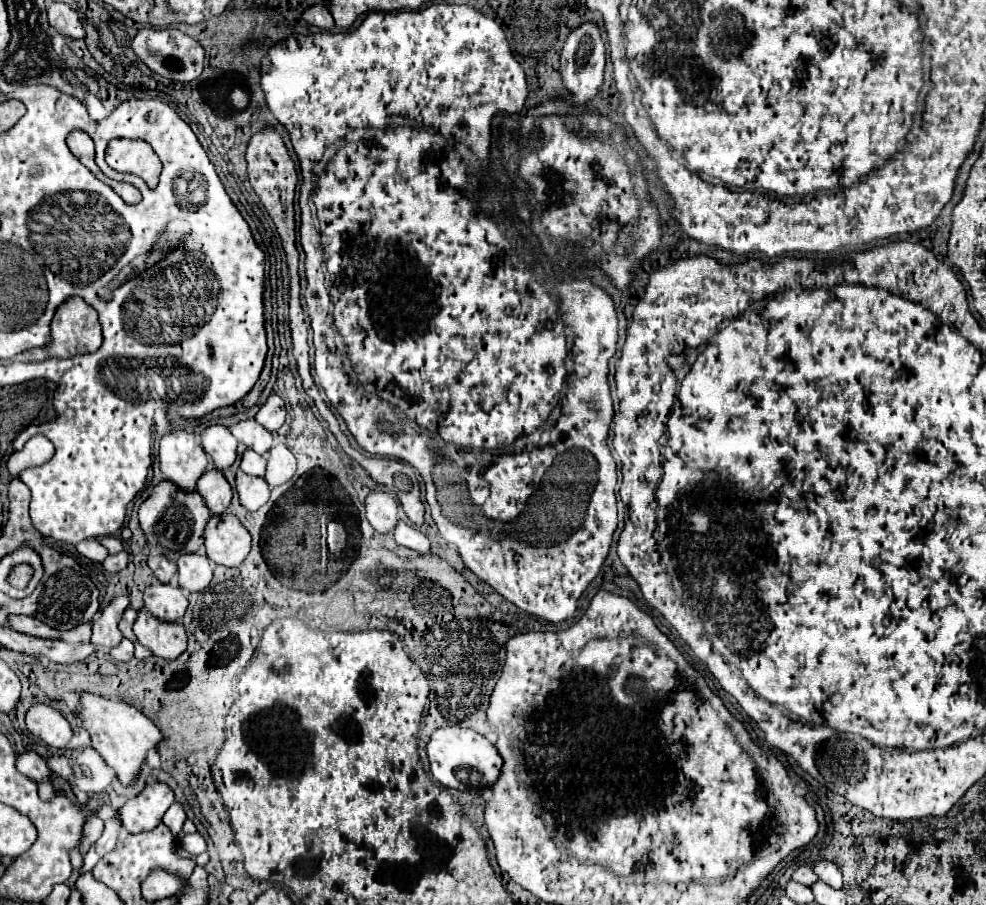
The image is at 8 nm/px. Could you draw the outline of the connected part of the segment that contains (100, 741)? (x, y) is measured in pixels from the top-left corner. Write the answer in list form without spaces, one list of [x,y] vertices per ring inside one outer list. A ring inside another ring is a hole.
[[[81,694],[81,706],[83,706],[81,712],[83,726],[91,734],[91,746],[117,772],[117,778],[123,786],[133,786],[141,772],[141,766],[147,760],[147,752],[157,750],[159,742],[163,740],[163,734],[145,714],[141,714],[137,708],[125,702],[105,700],[93,694]]]

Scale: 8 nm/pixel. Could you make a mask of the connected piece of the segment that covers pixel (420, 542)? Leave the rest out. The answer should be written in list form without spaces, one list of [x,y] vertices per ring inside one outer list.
[[[399,522],[399,526],[395,528],[395,540],[399,546],[405,546],[405,548],[411,548],[419,554],[427,554],[431,544],[427,540],[425,534],[421,534],[417,528],[405,524],[405,522]]]

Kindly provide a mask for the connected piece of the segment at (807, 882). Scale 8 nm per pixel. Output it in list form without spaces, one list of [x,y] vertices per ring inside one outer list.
[[[799,866],[799,868],[795,870],[795,874],[793,874],[793,880],[799,882],[799,884],[803,884],[803,886],[809,886],[809,888],[811,888],[819,878],[817,878],[817,874],[813,872],[811,866]]]

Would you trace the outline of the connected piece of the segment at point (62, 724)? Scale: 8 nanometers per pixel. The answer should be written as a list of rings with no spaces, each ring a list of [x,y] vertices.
[[[47,704],[31,706],[25,722],[33,736],[41,738],[47,746],[53,746],[59,750],[63,750],[73,736],[73,730],[69,722],[63,718],[63,714]]]

